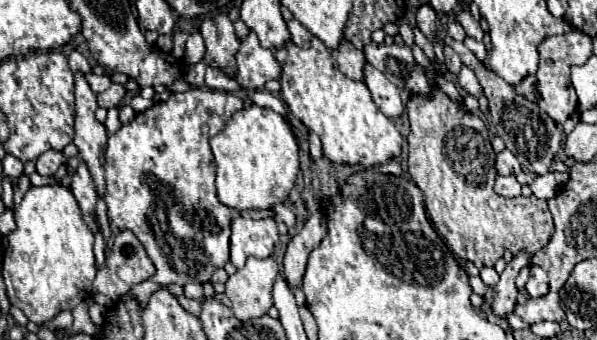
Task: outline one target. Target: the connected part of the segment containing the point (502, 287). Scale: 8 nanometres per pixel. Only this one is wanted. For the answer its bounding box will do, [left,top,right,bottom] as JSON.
[492,254,530,318]

